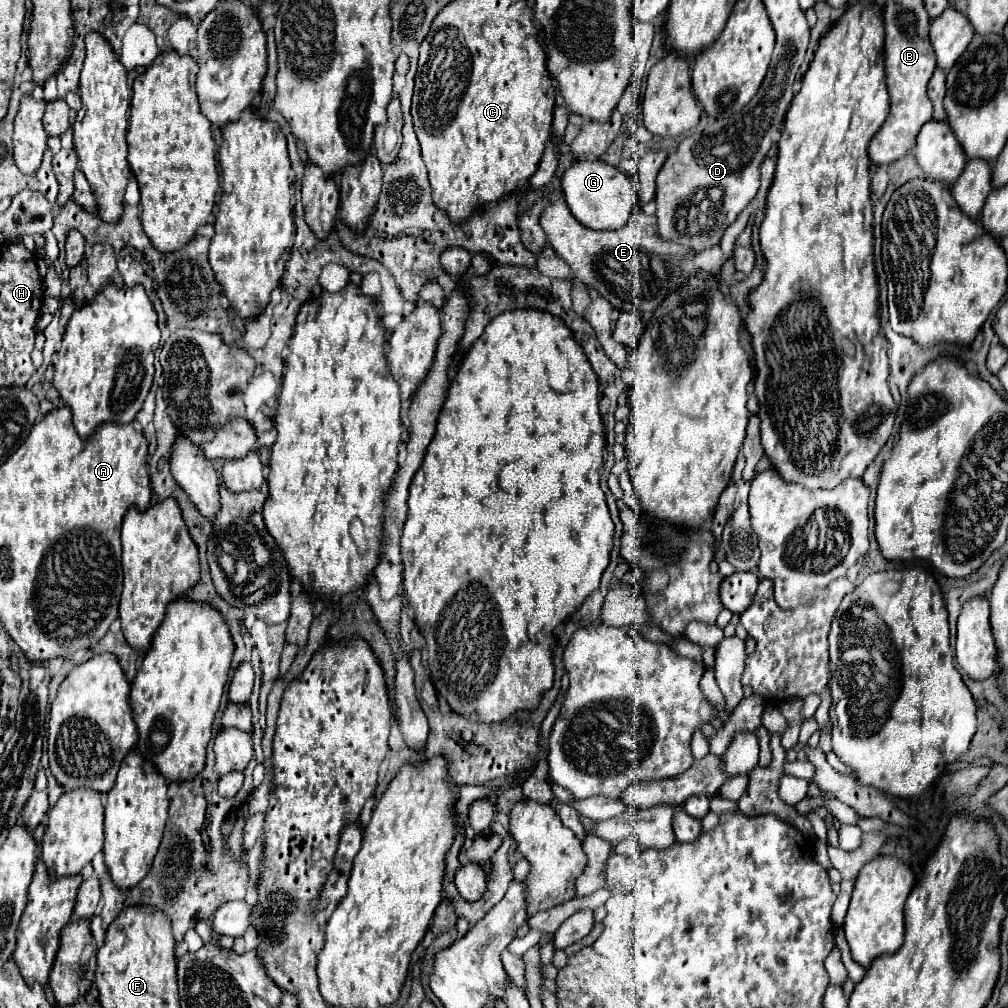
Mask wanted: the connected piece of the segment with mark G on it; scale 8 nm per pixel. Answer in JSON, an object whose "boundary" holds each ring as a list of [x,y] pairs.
{"boundary":[[[578,160],[572,164],[562,176],[562,192],[574,218],[592,230],[622,228],[628,222],[636,202],[636,190],[628,176],[622,170],[600,160]]]}

